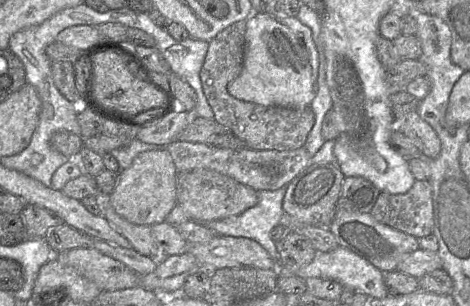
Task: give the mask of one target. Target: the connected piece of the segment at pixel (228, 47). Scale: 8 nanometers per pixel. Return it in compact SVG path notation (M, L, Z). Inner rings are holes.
M246 20L234 22L208 42L208 50L200 70L203 92L214 113L214 120L230 129L247 147L255 150L296 150L305 145L315 124L315 114L310 106L304 108L263 106L237 99L228 92L228 85L241 72L244 59Z

